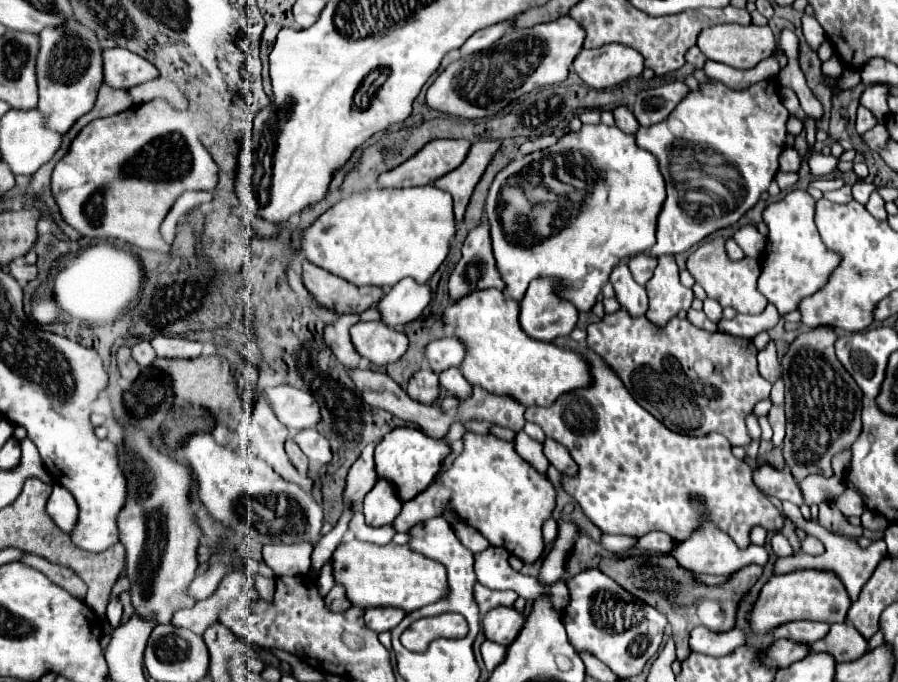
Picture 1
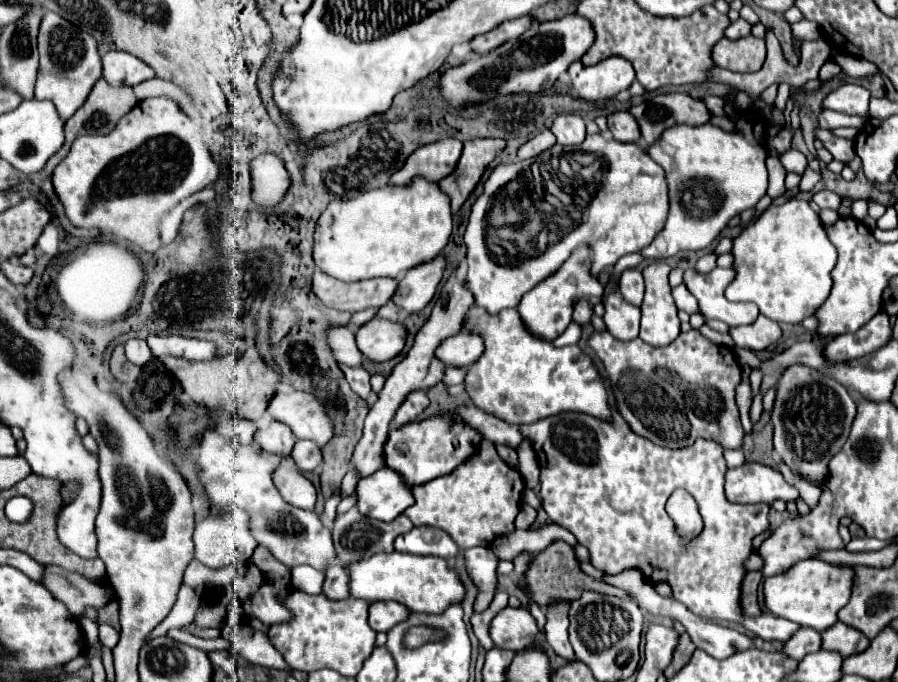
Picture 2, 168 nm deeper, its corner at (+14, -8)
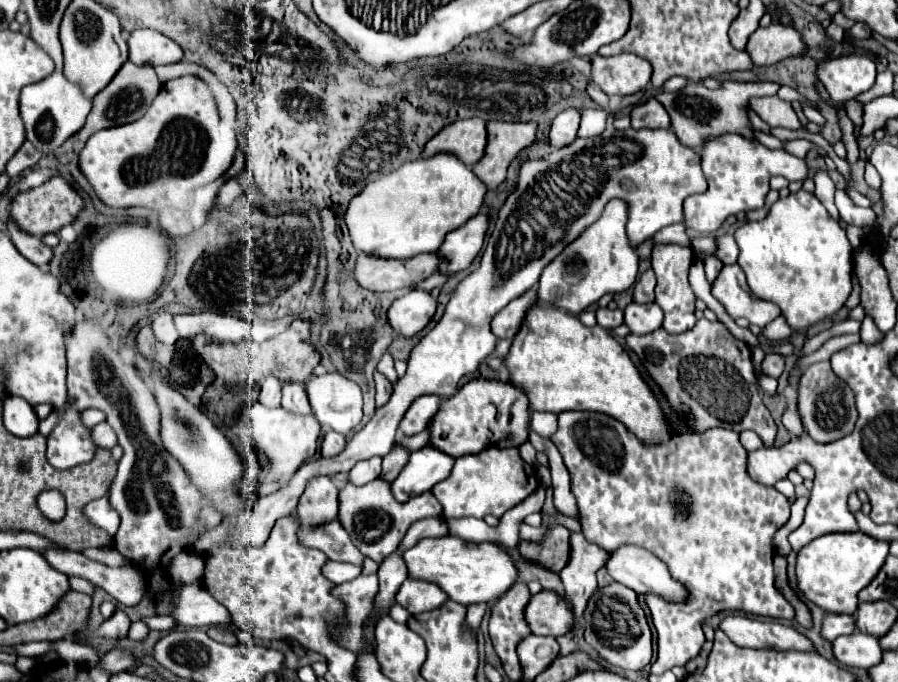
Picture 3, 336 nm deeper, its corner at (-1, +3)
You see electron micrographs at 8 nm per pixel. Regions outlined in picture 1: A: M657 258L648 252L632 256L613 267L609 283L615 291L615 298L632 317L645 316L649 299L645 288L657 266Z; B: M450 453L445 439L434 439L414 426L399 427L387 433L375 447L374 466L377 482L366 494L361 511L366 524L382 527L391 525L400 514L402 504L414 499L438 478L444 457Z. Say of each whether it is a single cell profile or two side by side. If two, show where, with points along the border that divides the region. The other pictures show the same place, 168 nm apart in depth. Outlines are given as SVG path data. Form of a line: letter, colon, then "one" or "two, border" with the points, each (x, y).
A: two, border (626, 261), (632, 277), (644, 286)
B: two, border (377, 480), (381, 478), (387, 480), (393, 486), (397, 498), (403, 503)

